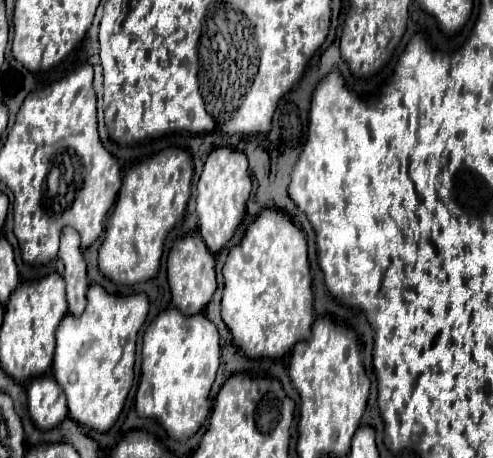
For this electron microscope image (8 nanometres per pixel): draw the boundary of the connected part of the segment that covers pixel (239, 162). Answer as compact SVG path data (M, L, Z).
M232 148L212 150L198 180L198 198L196 198L198 232L202 240L208 244L208 250L212 250L212 254L218 254L226 246L226 242L234 236L238 224L244 218L250 192L252 192L252 182L248 174L246 156Z

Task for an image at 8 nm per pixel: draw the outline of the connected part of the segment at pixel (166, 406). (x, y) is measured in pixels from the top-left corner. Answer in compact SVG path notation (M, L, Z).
M176 308L160 312L146 328L142 346L142 378L136 392L136 412L154 418L170 438L184 440L200 430L212 404L210 390L220 368L218 328L204 316L184 316Z

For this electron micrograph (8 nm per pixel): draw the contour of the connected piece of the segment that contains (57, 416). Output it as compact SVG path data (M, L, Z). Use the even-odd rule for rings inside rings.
M46 374L28 382L28 410L40 430L52 430L68 418L66 396L54 376Z

